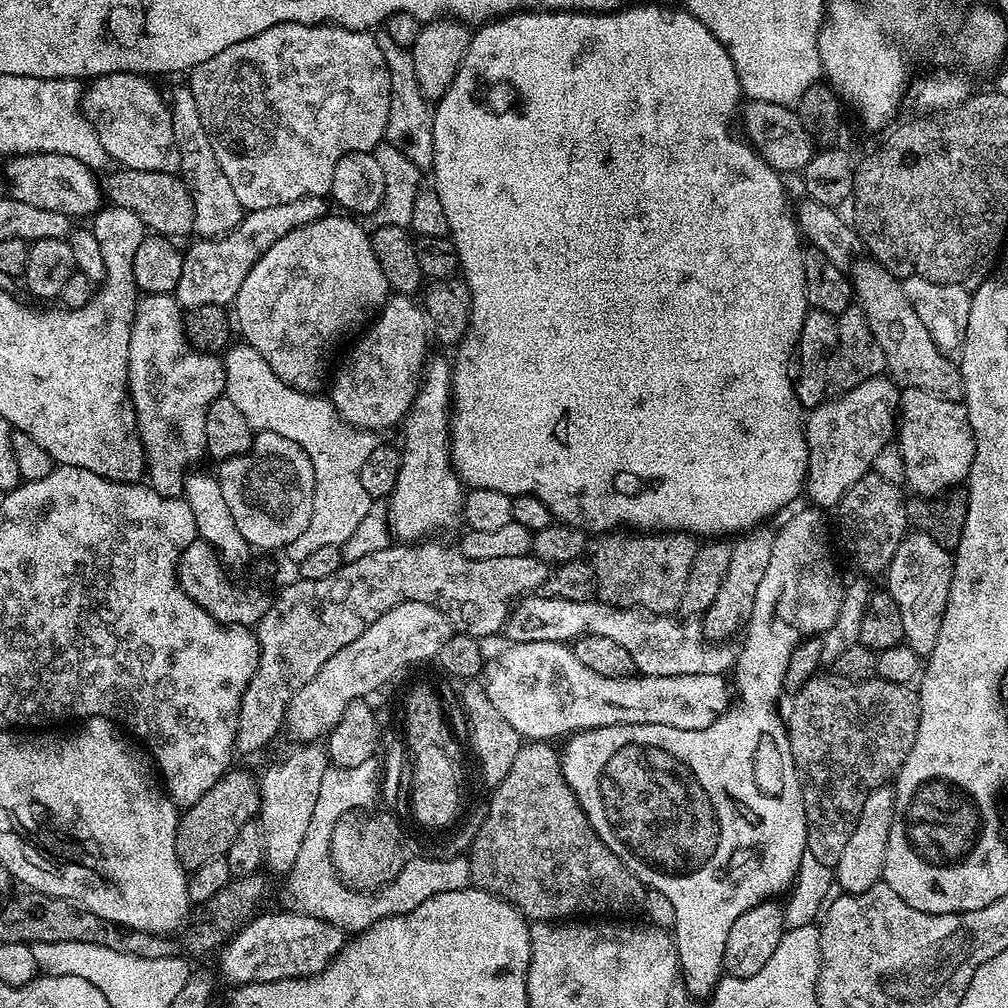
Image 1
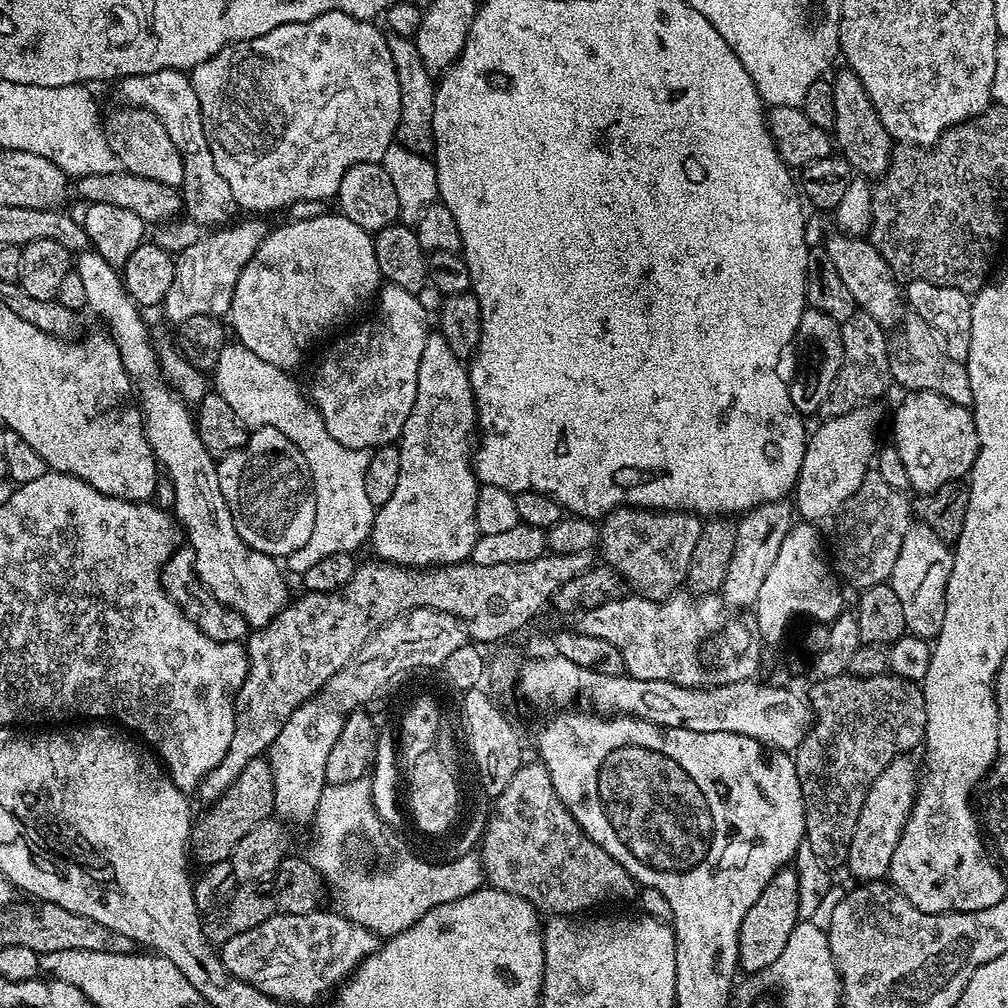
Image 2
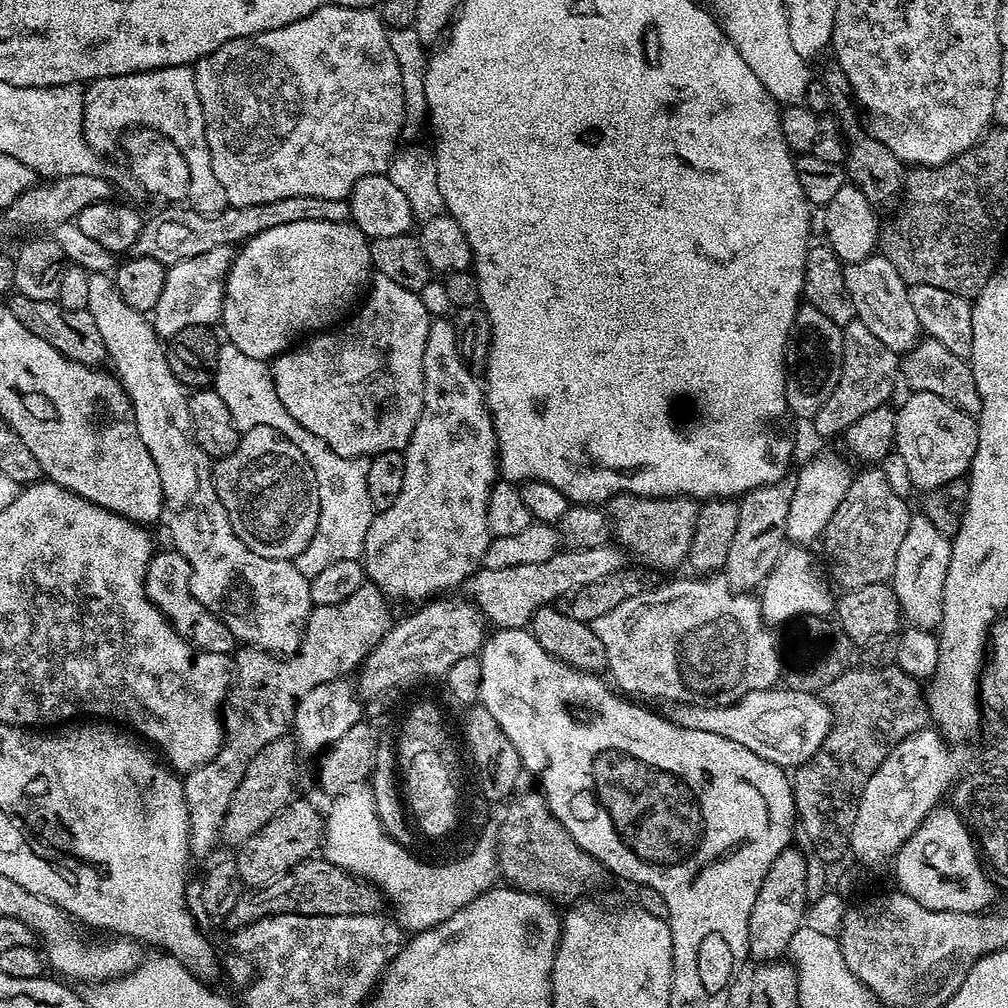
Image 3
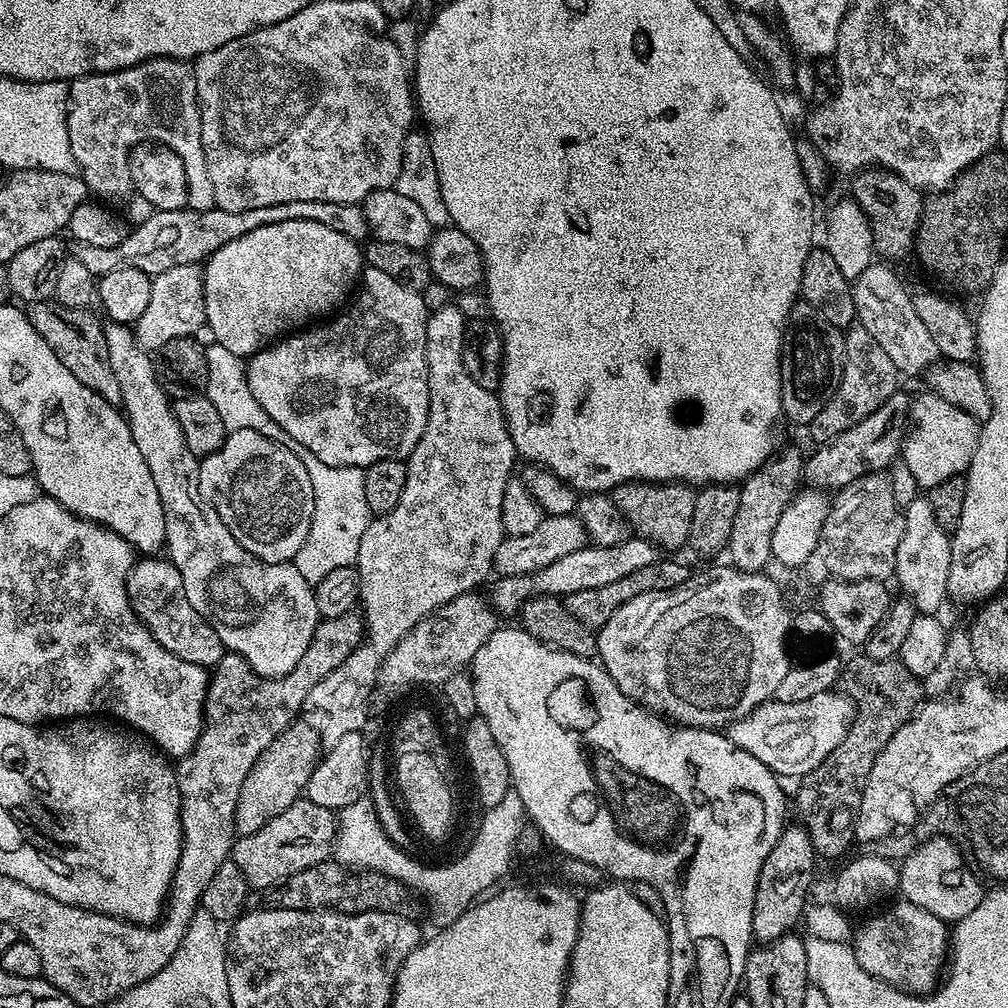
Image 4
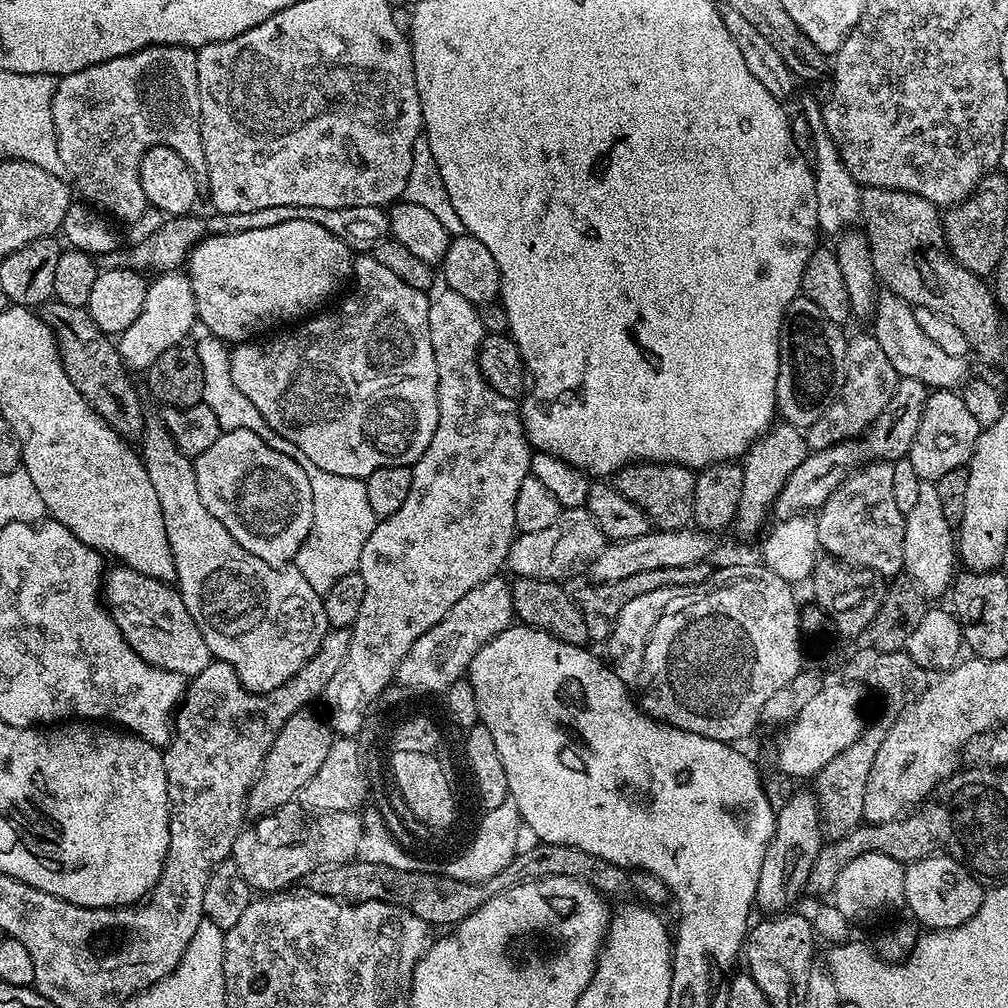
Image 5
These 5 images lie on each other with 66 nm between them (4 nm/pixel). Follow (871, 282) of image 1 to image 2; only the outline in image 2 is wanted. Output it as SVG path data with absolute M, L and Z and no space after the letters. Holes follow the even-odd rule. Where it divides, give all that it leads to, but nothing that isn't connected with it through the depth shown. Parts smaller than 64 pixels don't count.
M908 314L903 317L896 334L890 340L890 374L897 385L901 384L908 392L933 392L942 394L942 398L950 398L950 402L971 405L968 369L963 363L950 359L935 330L919 316Z

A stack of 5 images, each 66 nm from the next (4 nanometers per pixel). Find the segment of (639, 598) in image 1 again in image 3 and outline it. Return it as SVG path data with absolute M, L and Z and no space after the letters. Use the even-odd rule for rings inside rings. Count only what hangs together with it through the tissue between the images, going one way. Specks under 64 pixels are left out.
M623 492L607 501L606 508L610 513L615 543L629 557L637 556L645 569L668 572L687 561L690 542L694 538L694 526L698 522L700 504L697 501L689 496L635 496Z

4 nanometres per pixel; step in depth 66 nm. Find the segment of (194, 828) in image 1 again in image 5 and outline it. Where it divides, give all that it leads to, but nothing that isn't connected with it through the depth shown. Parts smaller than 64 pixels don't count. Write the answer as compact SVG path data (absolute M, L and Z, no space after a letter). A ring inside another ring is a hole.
M311 709L296 711L291 715L271 744L261 772L248 792L245 804L247 815L252 818L267 816L282 805L291 803L299 795L302 786L317 774L330 752L333 739L331 727L321 717L319 719L312 713Z

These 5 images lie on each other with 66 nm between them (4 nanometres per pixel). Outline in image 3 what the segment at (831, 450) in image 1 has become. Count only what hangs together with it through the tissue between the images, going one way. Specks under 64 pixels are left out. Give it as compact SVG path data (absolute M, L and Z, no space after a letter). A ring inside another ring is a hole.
M824 452L801 466L796 476L794 498L790 501L790 514L786 514L786 537L793 545L808 546L811 540L819 541L823 537L830 518L834 518L834 510L838 510L842 498L846 498L846 490L852 485L853 465L848 464L843 464L834 453Z

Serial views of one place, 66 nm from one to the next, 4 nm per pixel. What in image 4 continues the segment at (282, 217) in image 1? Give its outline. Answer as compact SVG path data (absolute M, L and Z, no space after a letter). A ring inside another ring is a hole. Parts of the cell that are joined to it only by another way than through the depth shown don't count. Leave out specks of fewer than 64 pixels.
M187 264L186 266L174 266L174 270L166 270L162 274L152 277L152 289L150 290L150 302L146 306L146 314L136 321L134 331L141 348L145 350L158 350L166 346L179 336L190 336L199 333L199 328L205 327L204 318L204 273L200 264Z

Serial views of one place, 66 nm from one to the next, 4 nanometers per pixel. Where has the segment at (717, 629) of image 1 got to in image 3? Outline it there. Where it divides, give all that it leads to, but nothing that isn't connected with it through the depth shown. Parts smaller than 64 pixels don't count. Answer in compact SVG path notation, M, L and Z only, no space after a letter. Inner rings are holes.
M783 476L778 482L747 492L739 497L738 530L730 538L730 554L722 575L733 592L752 592L759 589L774 570L781 552L786 547L786 514L790 514L790 501L794 498L796 476Z

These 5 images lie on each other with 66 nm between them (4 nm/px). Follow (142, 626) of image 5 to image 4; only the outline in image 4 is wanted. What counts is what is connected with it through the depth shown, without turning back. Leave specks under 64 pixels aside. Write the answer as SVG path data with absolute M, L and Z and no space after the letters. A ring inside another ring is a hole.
M140 558L128 572L126 590L132 608L141 622L150 630L152 637L170 654L182 658L186 662L194 662L209 670L216 667L217 662L226 654L224 643L214 634L214 630L190 606L182 586L182 574L167 558Z

